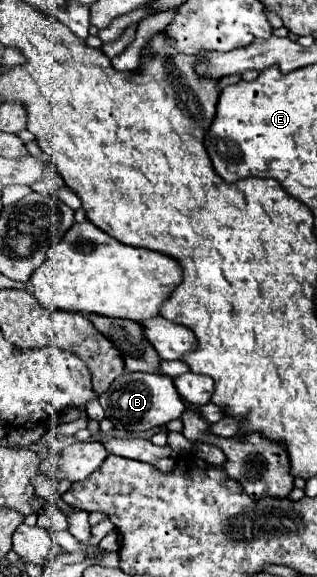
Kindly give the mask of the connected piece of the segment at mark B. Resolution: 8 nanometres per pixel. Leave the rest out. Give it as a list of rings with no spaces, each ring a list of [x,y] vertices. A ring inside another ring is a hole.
[[[125,371],[121,377],[117,377],[111,383],[111,387],[103,395],[99,395],[99,403],[105,409],[105,417],[111,419],[111,423],[117,429],[127,429],[127,431],[145,431],[161,427],[173,419],[179,419],[181,413],[185,411],[185,403],[181,401],[177,389],[173,387],[173,379],[153,373]]]

